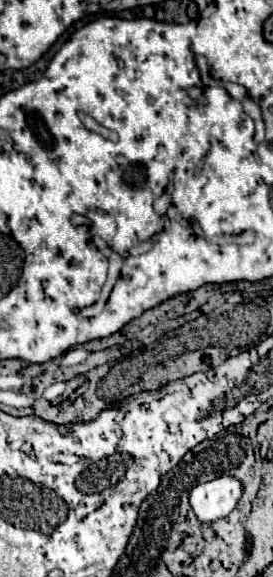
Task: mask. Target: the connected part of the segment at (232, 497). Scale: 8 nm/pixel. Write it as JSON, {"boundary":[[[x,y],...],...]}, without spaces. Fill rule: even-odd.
{"boundary":[[[219,476],[191,488],[189,504],[199,522],[217,522],[227,518],[243,494],[243,484],[235,476]]]}

